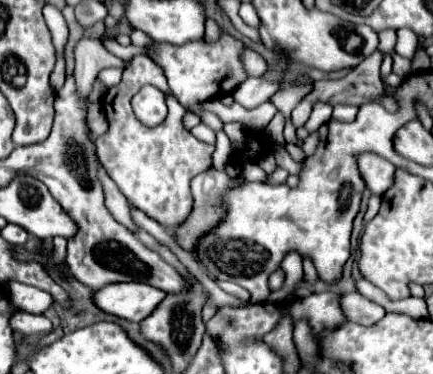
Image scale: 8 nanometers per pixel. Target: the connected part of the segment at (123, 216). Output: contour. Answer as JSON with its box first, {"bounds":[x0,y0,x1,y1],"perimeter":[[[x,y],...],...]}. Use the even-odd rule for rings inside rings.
{"bounds":[101,169,139,233],"perimeter":[[[101,169],[101,183],[103,183],[103,191],[105,191],[105,205],[107,205],[107,209],[111,211],[111,215],[113,215],[121,225],[125,225],[127,229],[131,229],[131,231],[135,233],[139,227],[137,227],[137,223],[131,219],[131,205],[129,205],[129,201],[125,199],[125,195],[119,193],[117,185],[115,185],[111,179],[107,179],[107,173],[105,173],[103,169]]]}

